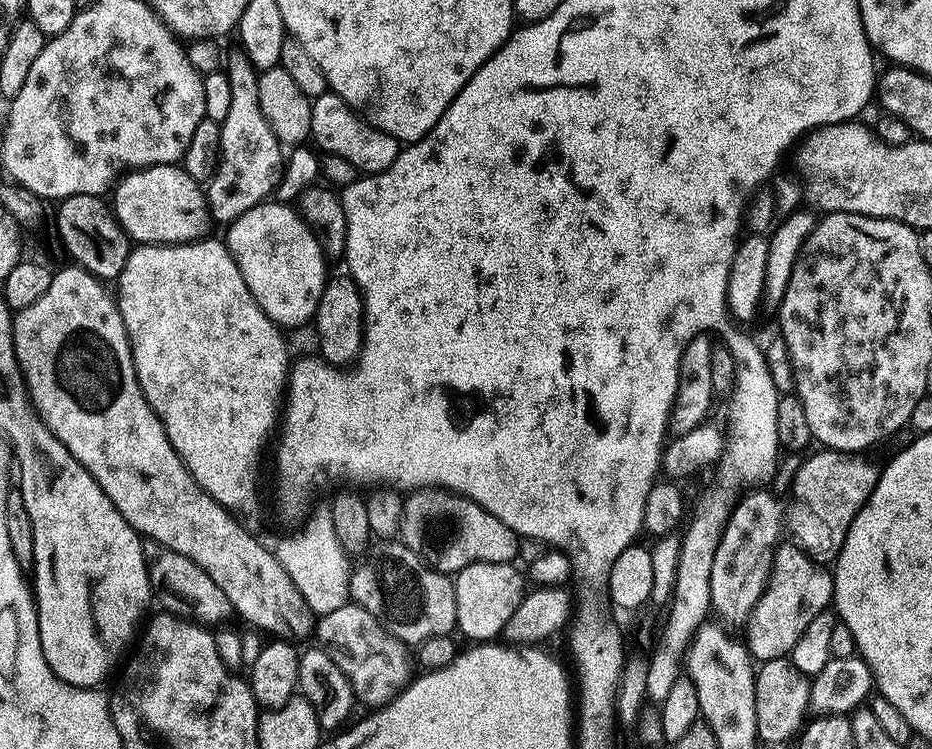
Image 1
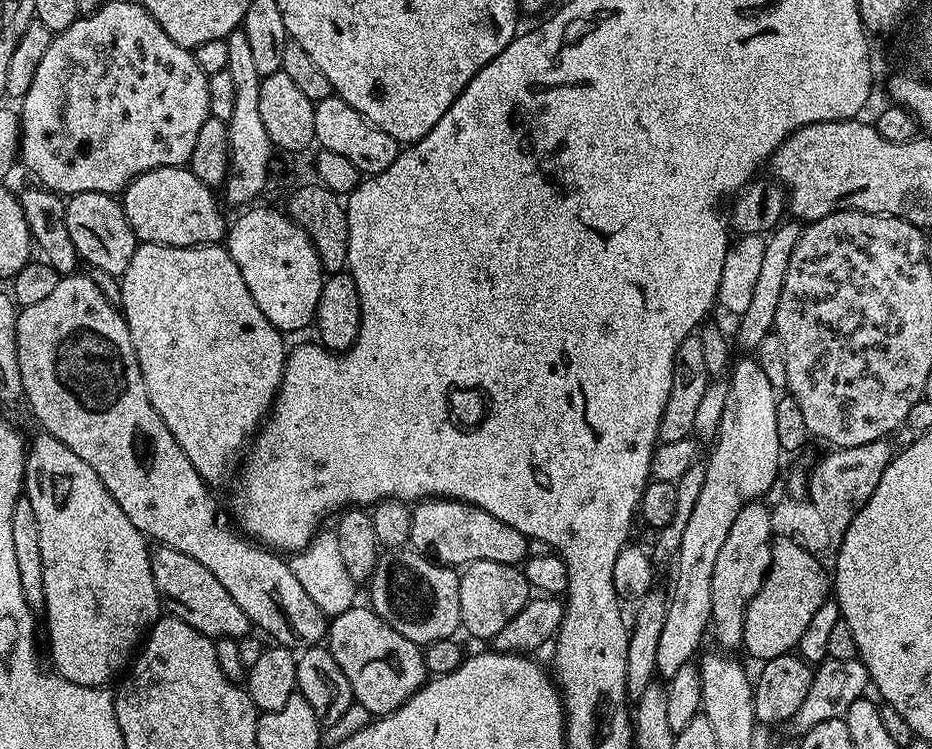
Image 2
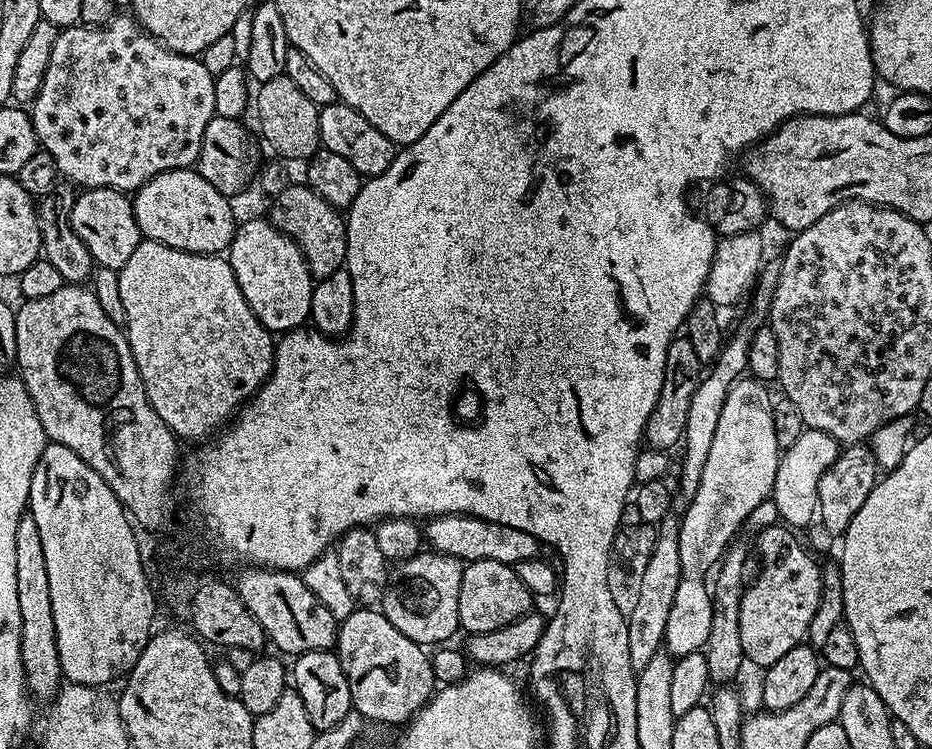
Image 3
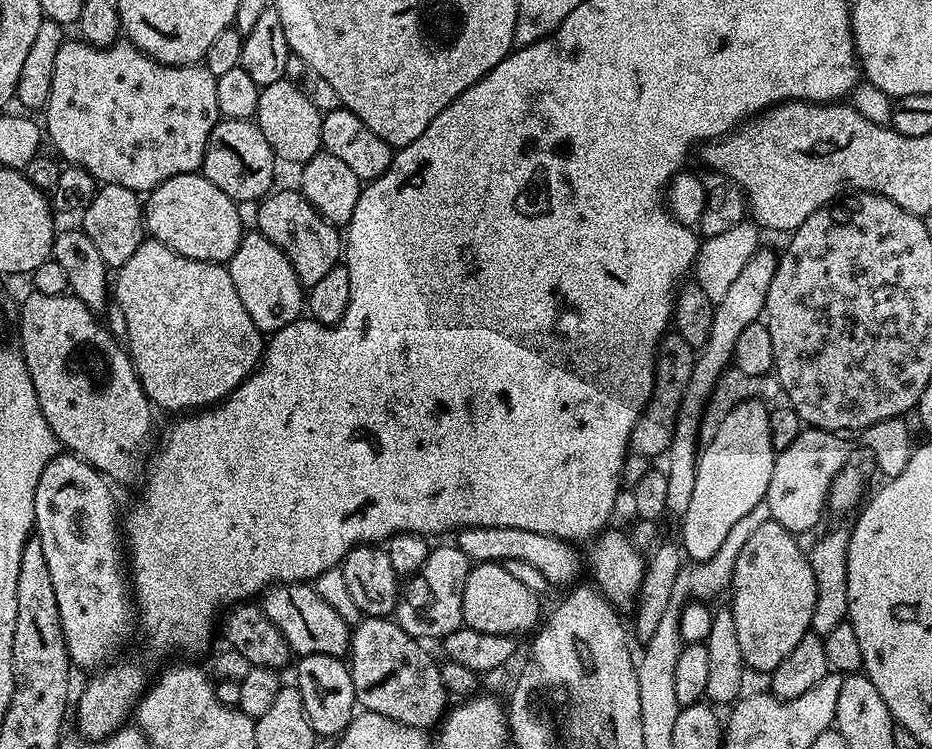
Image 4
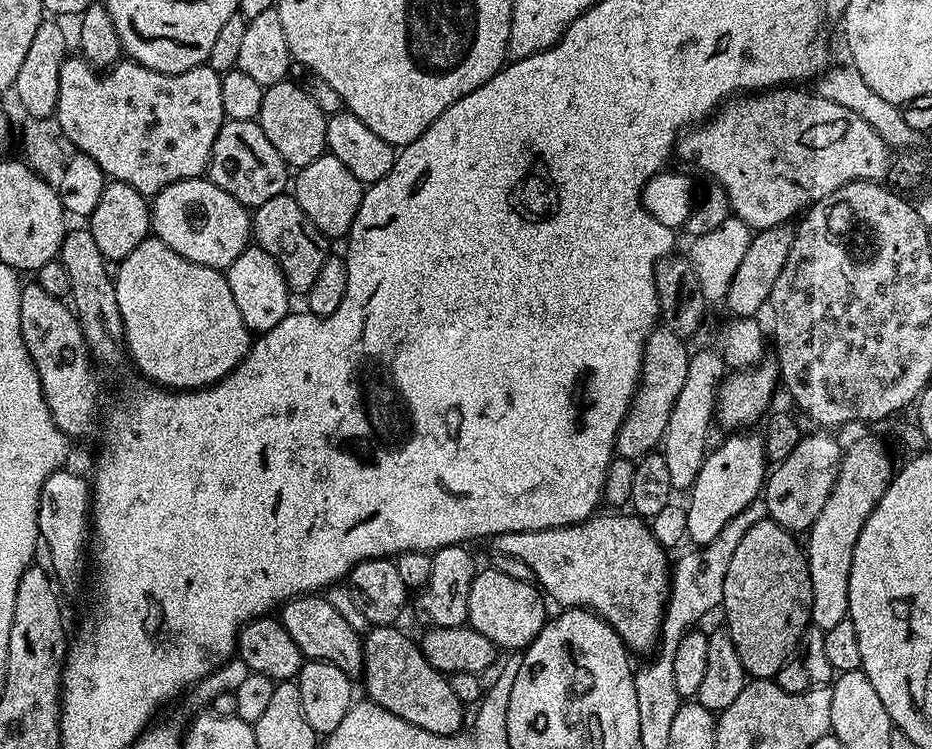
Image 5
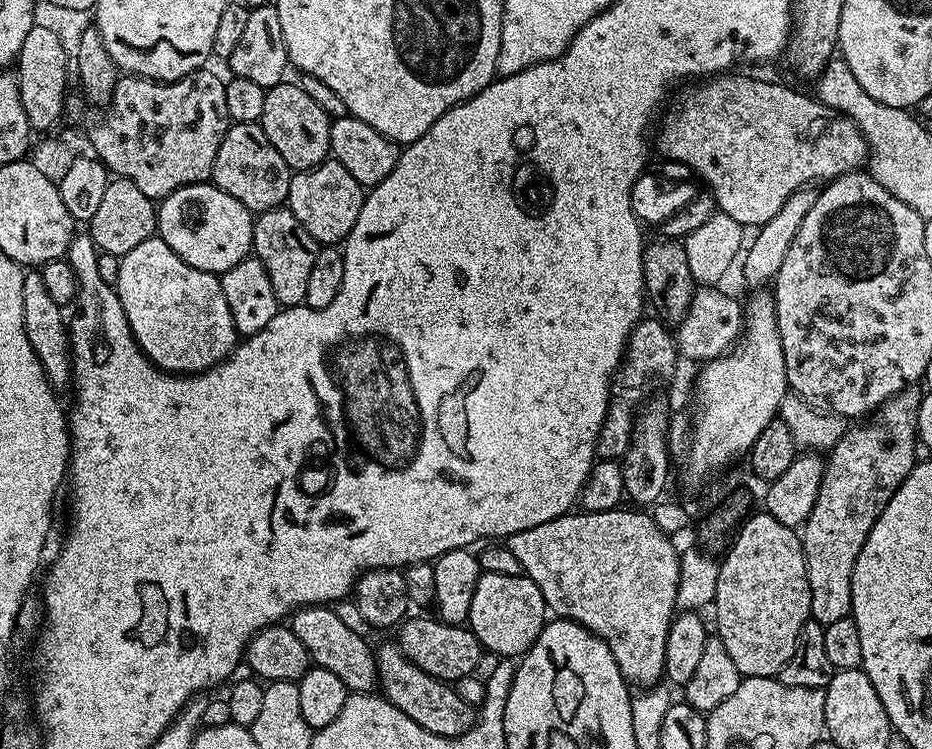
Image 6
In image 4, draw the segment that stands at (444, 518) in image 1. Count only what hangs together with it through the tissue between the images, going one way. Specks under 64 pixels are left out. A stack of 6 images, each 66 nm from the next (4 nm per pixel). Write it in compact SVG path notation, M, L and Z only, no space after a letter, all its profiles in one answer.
M461 528L455 533L456 547L466 554L469 560L482 564L517 560L530 562L537 570L546 574L549 585L571 585L580 572L580 556L573 545L567 540L559 540L550 534L534 534L534 530L518 530L517 528Z

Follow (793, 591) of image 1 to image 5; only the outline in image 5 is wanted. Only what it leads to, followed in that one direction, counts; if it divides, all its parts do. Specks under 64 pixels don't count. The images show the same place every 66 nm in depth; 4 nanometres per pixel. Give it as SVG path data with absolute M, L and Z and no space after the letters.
M766 518L758 522L758 526L750 526L738 542L738 550L734 550L734 558L730 558L730 567L726 570L726 586L724 587L724 616L728 619L726 631L734 642L734 650L738 650L738 658L742 658L745 673L752 678L772 678L777 670L786 662L786 658L794 650L798 638L807 630L812 618L812 587L808 573L808 558L805 549L795 540L791 531Z

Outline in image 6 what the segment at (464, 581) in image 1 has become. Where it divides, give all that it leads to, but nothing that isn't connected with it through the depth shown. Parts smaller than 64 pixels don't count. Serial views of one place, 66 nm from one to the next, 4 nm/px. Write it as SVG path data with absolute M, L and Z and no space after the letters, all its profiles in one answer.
M483 573L478 578L478 586L474 586L474 598L470 602L470 614L467 627L478 638L481 649L490 651L496 658L519 658L527 652L528 647L538 638L546 623L546 605L542 598L542 590L529 576L514 574L490 574Z

